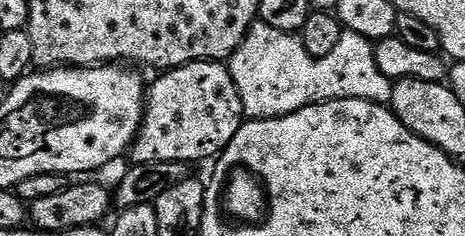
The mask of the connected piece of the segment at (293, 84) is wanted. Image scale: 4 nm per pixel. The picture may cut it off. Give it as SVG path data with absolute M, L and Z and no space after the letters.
M258 26L247 31L245 41L231 54L229 70L241 93L243 113L248 120L276 119L330 99L364 99L390 104L395 83L377 69L375 43L357 33L344 30L337 49L329 57L314 59L302 42L292 47L283 43L259 43Z

